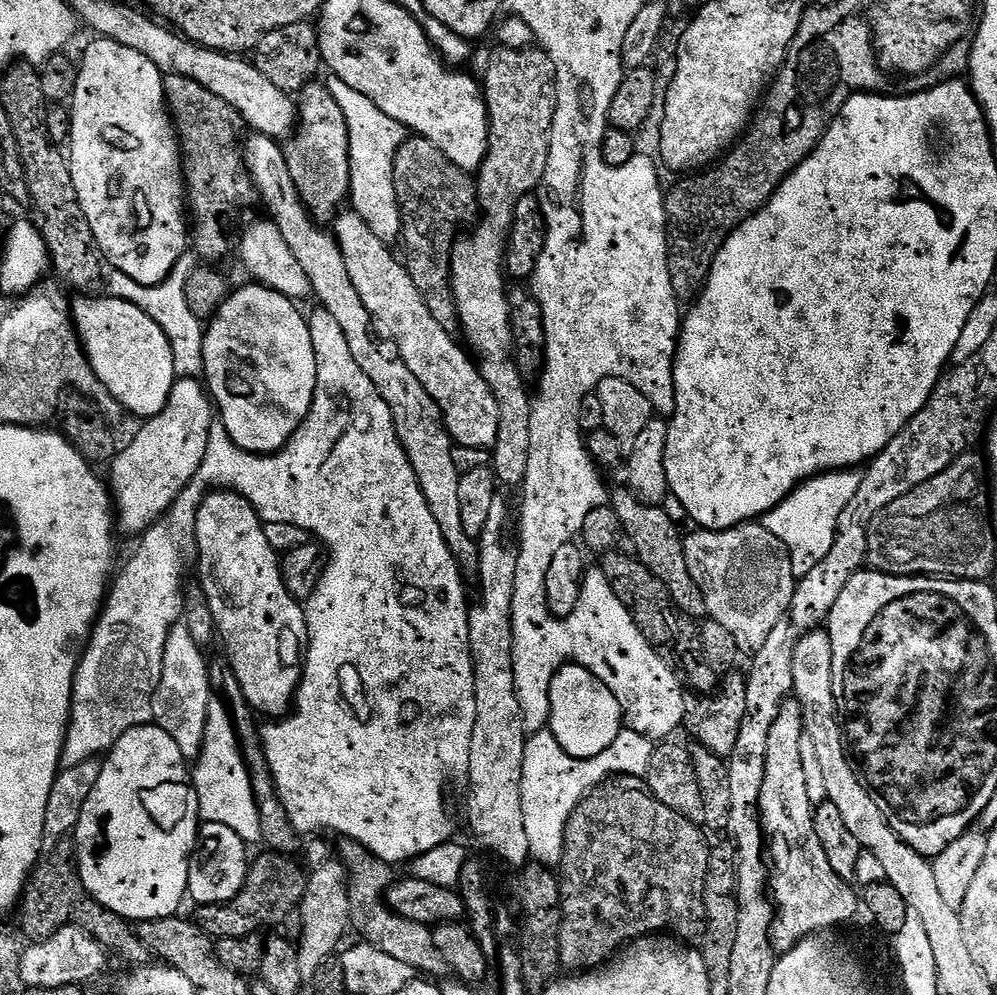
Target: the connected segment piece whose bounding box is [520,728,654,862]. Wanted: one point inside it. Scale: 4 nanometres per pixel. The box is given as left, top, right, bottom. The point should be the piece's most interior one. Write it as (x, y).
(553, 784)

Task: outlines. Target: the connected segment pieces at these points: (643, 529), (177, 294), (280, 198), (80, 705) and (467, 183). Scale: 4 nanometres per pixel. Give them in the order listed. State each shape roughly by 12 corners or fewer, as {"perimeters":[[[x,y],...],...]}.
{"perimeters":[[[624,486],[610,505],[681,615],[703,617],[683,533]],[[180,257],[171,274],[144,287],[113,269],[113,298],[142,309],[173,350],[175,375],[204,369],[204,326],[186,303],[198,266]],[[273,137],[243,141],[265,213],[334,314],[450,550],[472,566],[454,441],[395,347],[380,349],[340,246]],[[196,528],[143,533],[82,652],[61,769],[153,723]],[[423,136],[394,162],[406,267],[457,327],[452,250],[476,181]]]}

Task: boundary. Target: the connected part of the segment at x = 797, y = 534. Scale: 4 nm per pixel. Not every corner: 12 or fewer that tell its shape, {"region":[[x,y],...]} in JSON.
{"region":[[861,473],[805,480],[762,526],[797,577],[830,554]]}

